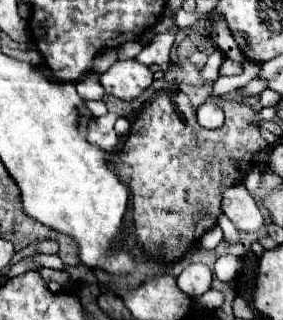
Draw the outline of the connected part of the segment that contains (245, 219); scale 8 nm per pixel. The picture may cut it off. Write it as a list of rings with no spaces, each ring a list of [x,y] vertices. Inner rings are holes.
[[[235,185],[223,191],[221,211],[231,219],[239,231],[259,231],[265,225],[265,217],[243,185]]]

